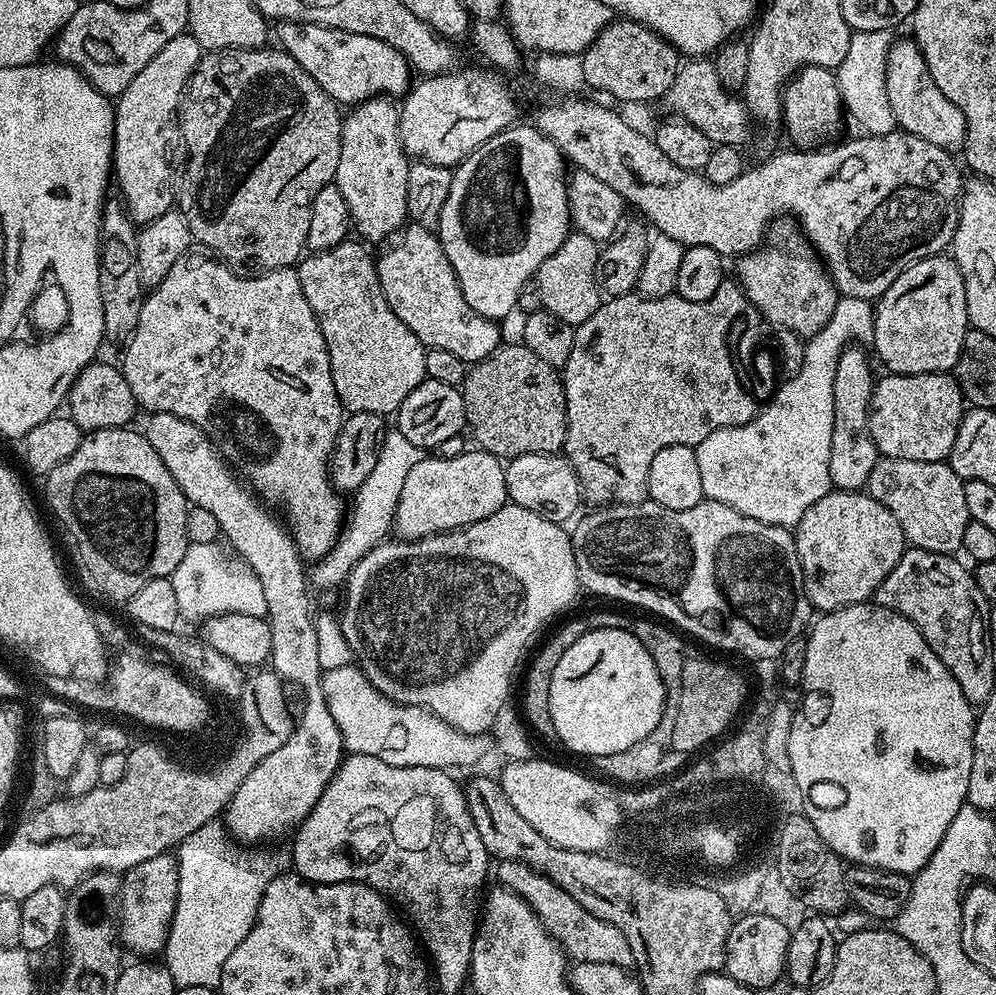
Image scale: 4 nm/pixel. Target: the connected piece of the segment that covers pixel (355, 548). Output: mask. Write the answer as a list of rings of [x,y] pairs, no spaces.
[[[398,430],[385,431],[382,450],[378,454],[378,466],[370,470],[370,478],[354,494],[354,504],[350,506],[339,540],[328,555],[313,565],[313,572],[311,569],[310,578],[315,587],[317,585],[320,588],[332,588],[338,584],[343,585],[347,581],[349,570],[368,554],[374,545],[384,542],[395,523],[397,502],[406,482],[406,474],[414,470],[421,458],[421,448],[414,446],[414,442],[409,442],[406,434]]]

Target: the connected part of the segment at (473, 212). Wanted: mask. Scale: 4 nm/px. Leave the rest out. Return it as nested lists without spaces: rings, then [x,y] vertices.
[[[523,122],[494,134],[494,138],[490,138],[482,146],[478,146],[478,150],[469,154],[461,164],[455,165],[450,182],[450,195],[446,198],[446,206],[442,206],[438,235],[442,242],[442,250],[446,254],[446,258],[450,258],[450,266],[460,283],[462,298],[466,298],[469,306],[486,319],[500,322],[503,321],[503,316],[514,312],[522,286],[535,277],[540,264],[546,262],[546,258],[550,258],[550,254],[558,251],[564,239],[568,237],[572,215],[568,209],[568,176],[566,171],[564,172],[564,168],[566,169],[566,161],[560,155],[558,146],[553,140],[542,135],[531,123],[523,124]]]

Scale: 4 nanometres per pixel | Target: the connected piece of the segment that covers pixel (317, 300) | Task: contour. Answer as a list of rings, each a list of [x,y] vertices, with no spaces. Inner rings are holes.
[[[345,242],[325,252],[305,255],[299,261],[296,273],[302,282],[302,294],[306,294],[306,302],[310,302],[314,318],[318,318],[322,338],[326,338],[335,399],[341,400],[349,413],[373,412],[387,417],[399,412],[410,390],[417,388],[427,377],[426,349],[423,342],[400,321],[398,314],[390,310],[380,289],[380,276],[376,273],[373,253],[368,253],[363,243],[352,243]]]

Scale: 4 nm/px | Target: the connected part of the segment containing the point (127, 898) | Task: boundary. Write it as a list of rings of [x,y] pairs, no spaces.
[[[175,855],[150,858],[123,873],[118,897],[118,940],[125,949],[133,948],[140,958],[163,953],[174,918],[178,898],[178,866]]]

